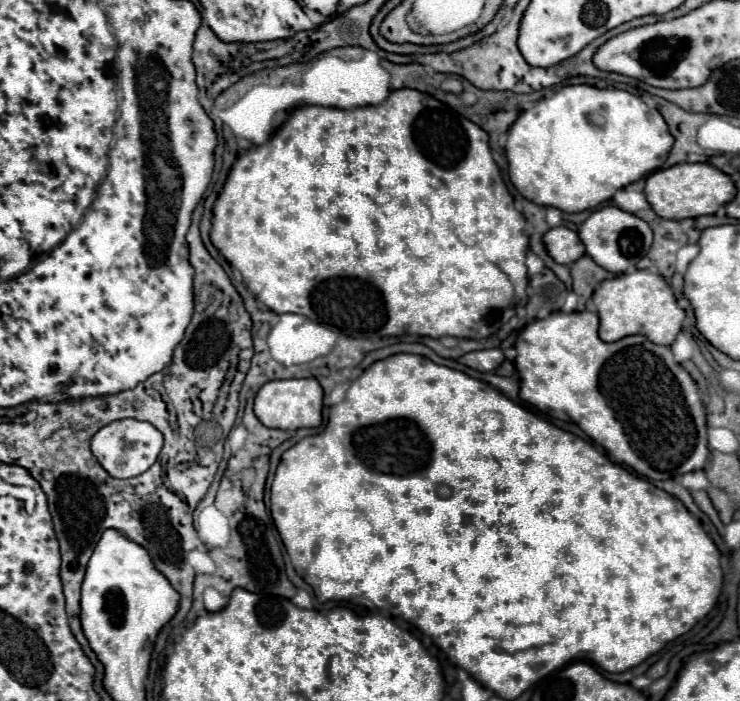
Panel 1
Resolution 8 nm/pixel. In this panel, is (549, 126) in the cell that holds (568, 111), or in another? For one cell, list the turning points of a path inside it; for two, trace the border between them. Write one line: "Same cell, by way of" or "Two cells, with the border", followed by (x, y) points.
Same cell, by way of (546, 120)

